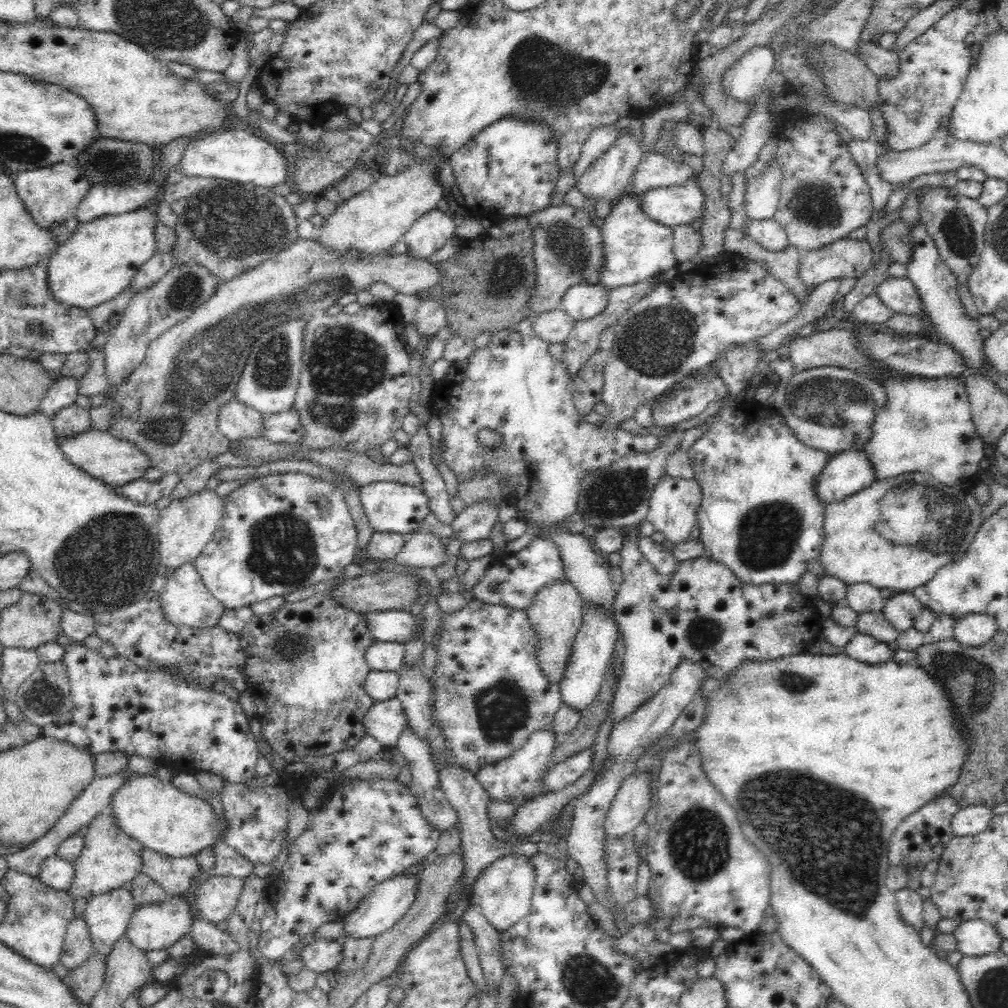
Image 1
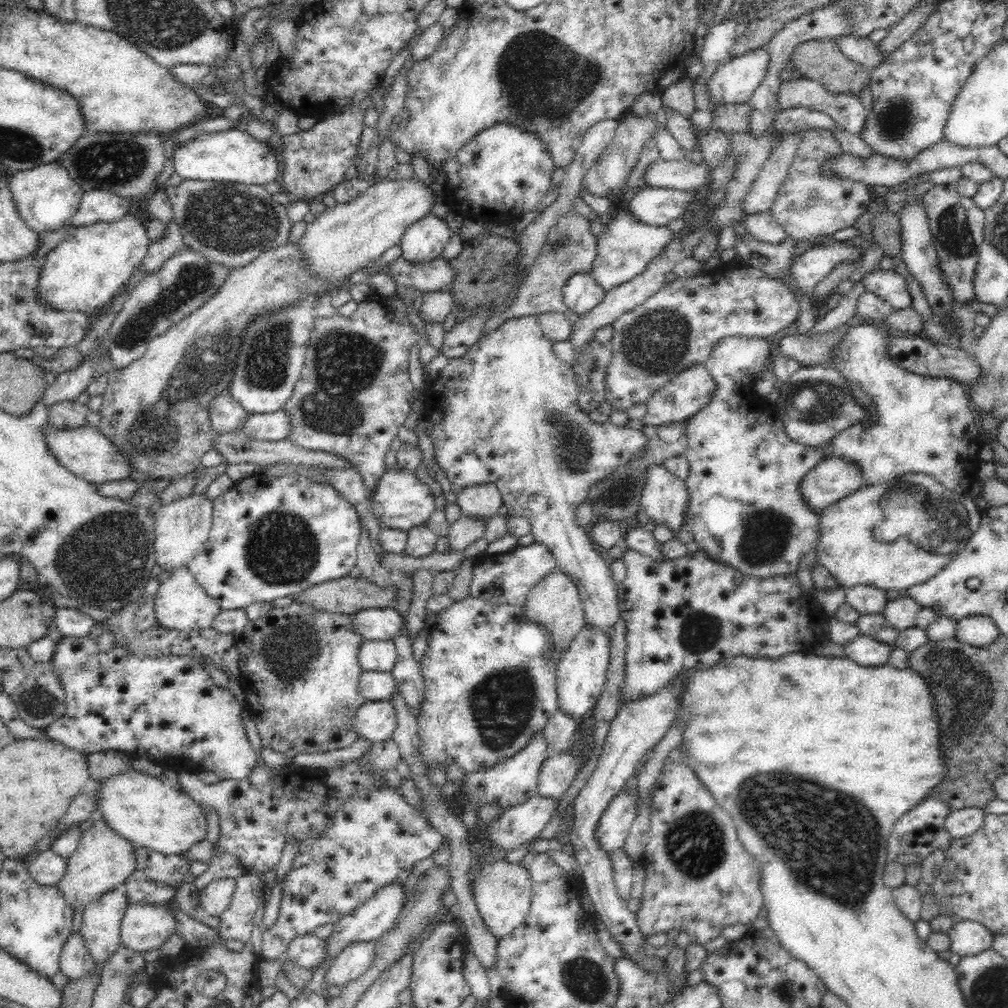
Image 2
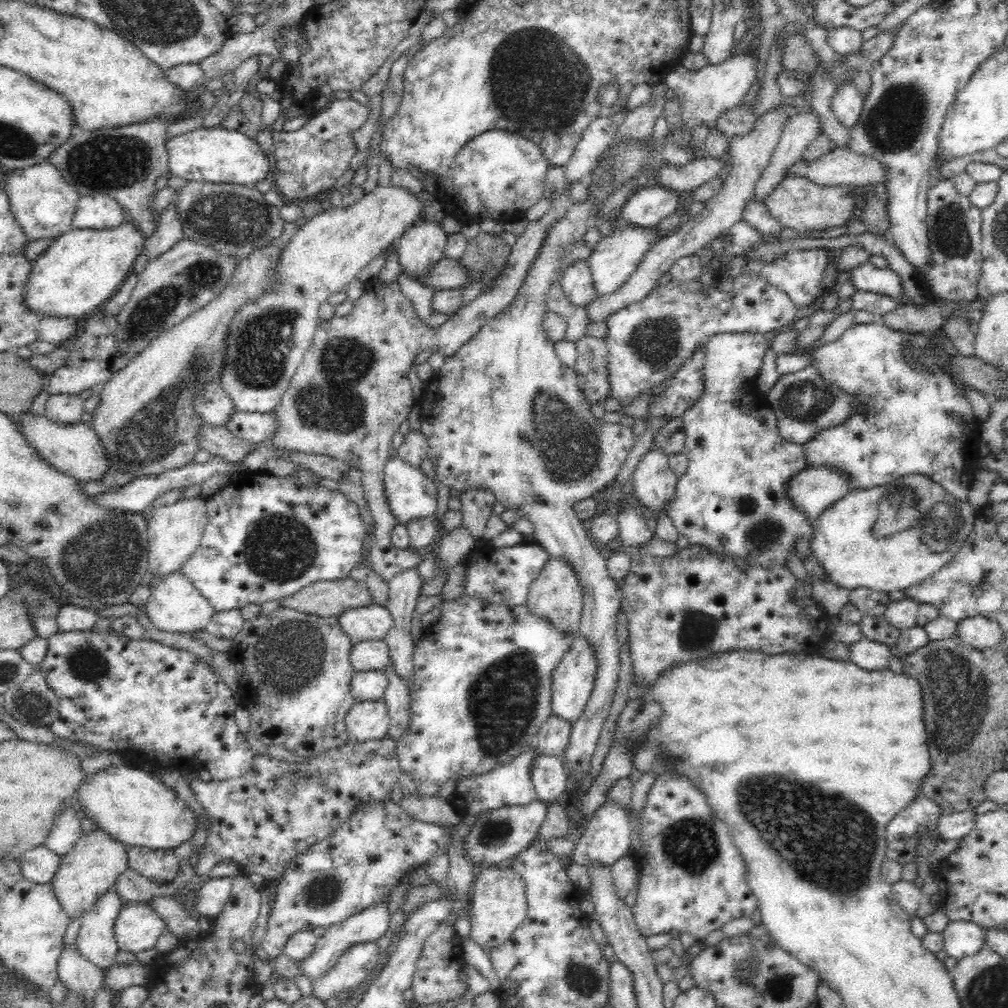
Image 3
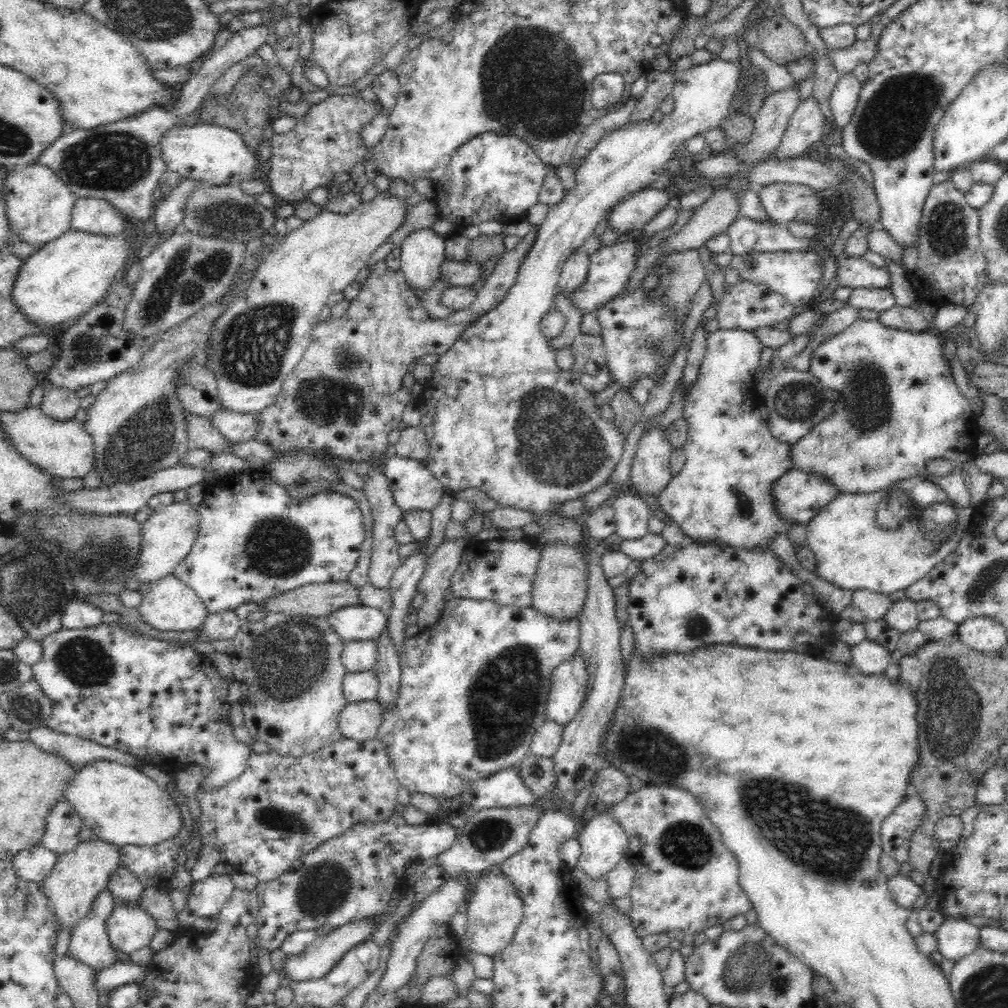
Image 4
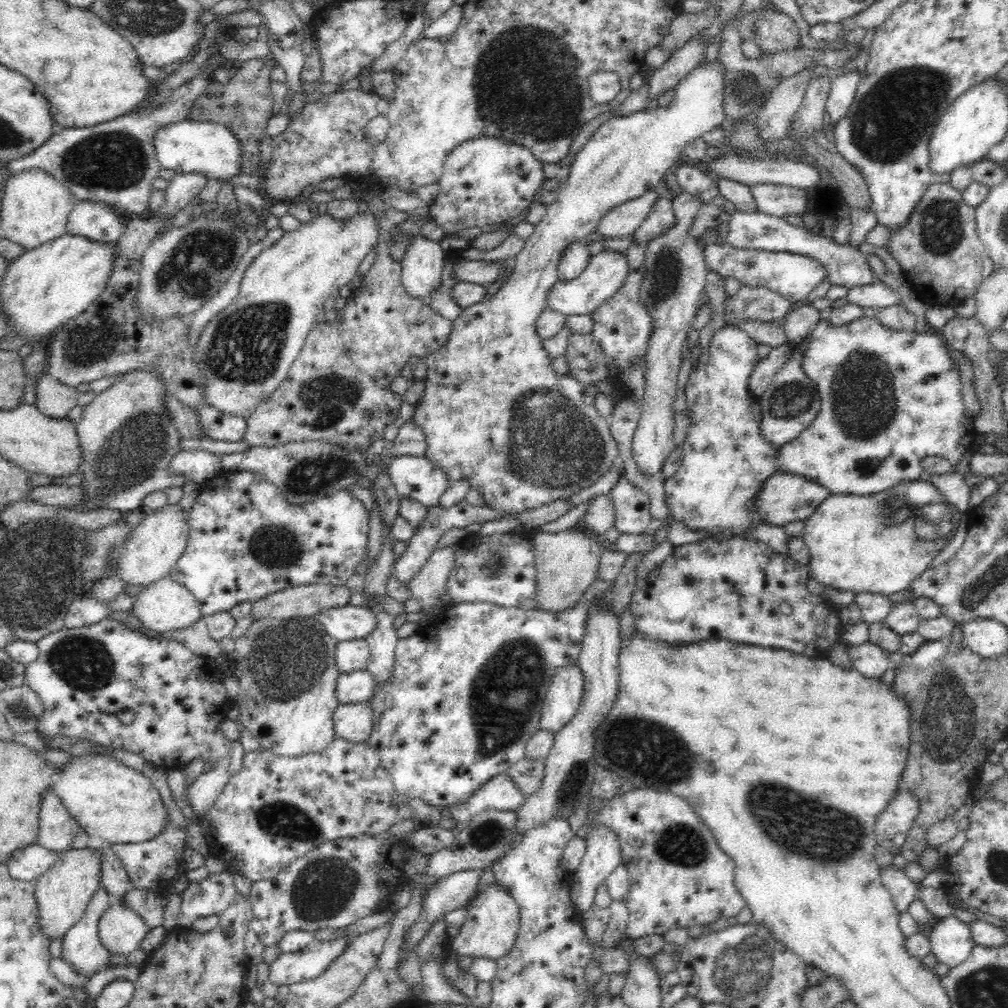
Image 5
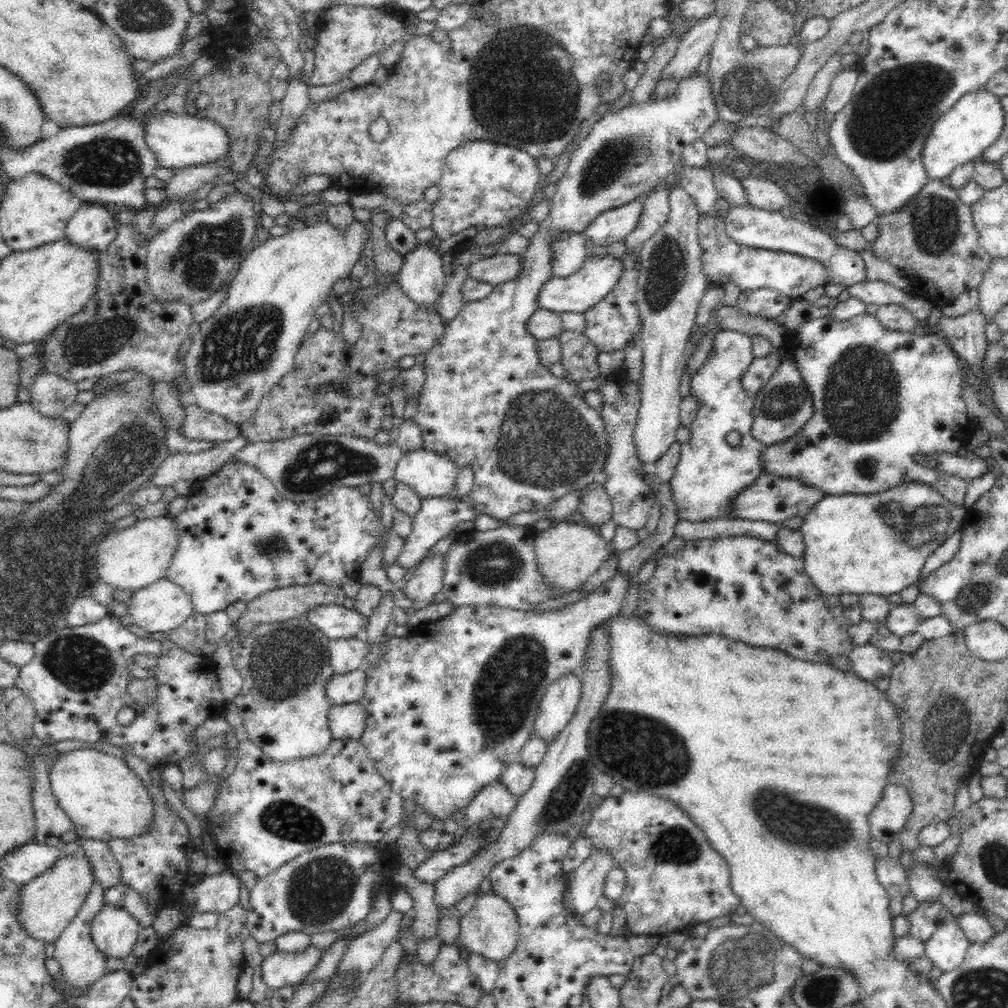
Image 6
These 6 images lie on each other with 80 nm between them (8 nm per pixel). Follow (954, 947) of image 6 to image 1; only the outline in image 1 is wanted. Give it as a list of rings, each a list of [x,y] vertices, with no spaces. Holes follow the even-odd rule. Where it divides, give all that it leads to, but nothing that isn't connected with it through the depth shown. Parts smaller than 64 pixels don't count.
[[[966,920],[951,934],[956,938],[957,950],[966,956],[982,956],[988,952],[996,952],[1003,940],[984,920]]]

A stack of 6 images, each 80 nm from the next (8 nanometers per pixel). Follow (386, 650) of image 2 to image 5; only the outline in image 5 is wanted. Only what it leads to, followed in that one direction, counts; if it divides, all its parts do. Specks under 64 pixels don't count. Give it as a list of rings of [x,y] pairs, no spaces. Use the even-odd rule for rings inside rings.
[[[366,639],[338,641],[334,648],[334,664],[340,673],[365,669],[368,658],[370,649]]]

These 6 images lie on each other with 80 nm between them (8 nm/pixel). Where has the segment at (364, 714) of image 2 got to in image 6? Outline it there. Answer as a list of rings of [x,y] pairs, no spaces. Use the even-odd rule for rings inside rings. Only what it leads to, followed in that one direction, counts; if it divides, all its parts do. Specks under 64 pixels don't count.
[[[356,703],[331,705],[328,728],[333,739],[358,739],[364,732],[364,707]]]

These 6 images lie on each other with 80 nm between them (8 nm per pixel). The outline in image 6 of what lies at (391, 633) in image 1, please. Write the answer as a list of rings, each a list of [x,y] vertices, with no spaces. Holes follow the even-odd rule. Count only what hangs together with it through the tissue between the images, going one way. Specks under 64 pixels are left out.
[[[322,604],[308,610],[303,617],[330,640],[357,638],[367,628],[366,617],[342,605]]]

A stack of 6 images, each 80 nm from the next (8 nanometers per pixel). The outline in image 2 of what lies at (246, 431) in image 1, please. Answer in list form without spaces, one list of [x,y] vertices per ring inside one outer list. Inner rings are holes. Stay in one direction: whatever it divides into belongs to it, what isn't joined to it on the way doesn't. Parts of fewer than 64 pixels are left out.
[[[228,391],[219,393],[208,408],[208,421],[212,428],[218,432],[234,432],[242,428],[248,413],[240,407]]]

